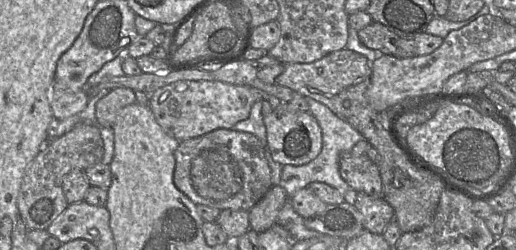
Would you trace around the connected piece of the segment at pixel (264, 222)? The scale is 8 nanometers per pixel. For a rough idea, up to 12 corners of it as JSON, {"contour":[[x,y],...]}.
{"contour":[[272,186],[249,211],[250,230],[262,233],[276,222],[286,192]]}

